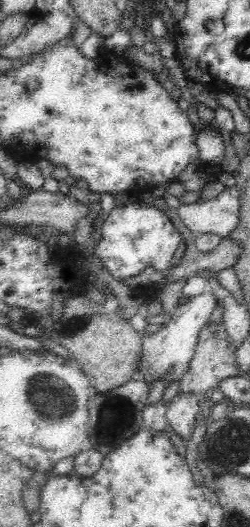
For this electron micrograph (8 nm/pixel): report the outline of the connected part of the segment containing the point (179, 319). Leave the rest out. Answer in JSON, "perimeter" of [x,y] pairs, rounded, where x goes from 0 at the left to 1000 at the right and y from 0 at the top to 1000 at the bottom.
{"perimeter":[[[840,548],[808,560],[768,567],[760,575],[708,583],[680,607],[652,622],[600,636],[568,636],[568,653],[544,681],[544,708],[536,719],[556,719],[612,738],[628,723],[656,723],[660,734],[676,727],[716,727],[780,677],[780,662],[796,653],[800,634],[836,609],[844,592],[868,581],[868,567]]]}

